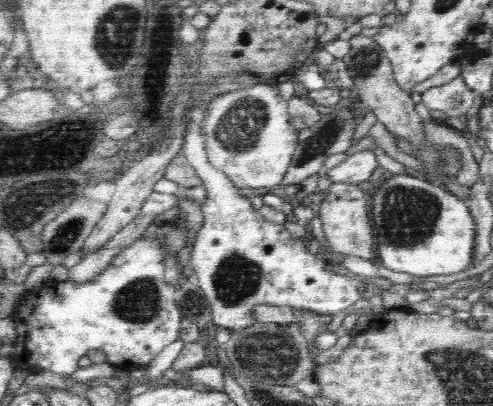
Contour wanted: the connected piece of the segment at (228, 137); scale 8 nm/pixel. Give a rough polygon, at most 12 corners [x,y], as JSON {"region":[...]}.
{"region":[[260,83],[214,97],[209,163],[238,188],[281,182],[297,147],[287,100]]}

